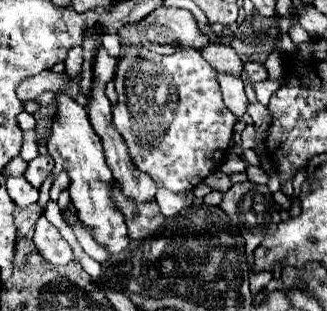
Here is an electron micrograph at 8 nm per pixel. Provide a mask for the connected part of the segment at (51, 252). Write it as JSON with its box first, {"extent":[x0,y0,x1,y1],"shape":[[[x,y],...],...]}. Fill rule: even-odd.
{"extent":[34,216,74,264],"shape":[[[40,216],[36,222],[34,244],[38,252],[44,256],[44,260],[52,264],[68,264],[70,260],[74,260],[70,244],[60,236],[58,228],[52,226],[44,216]]]}

